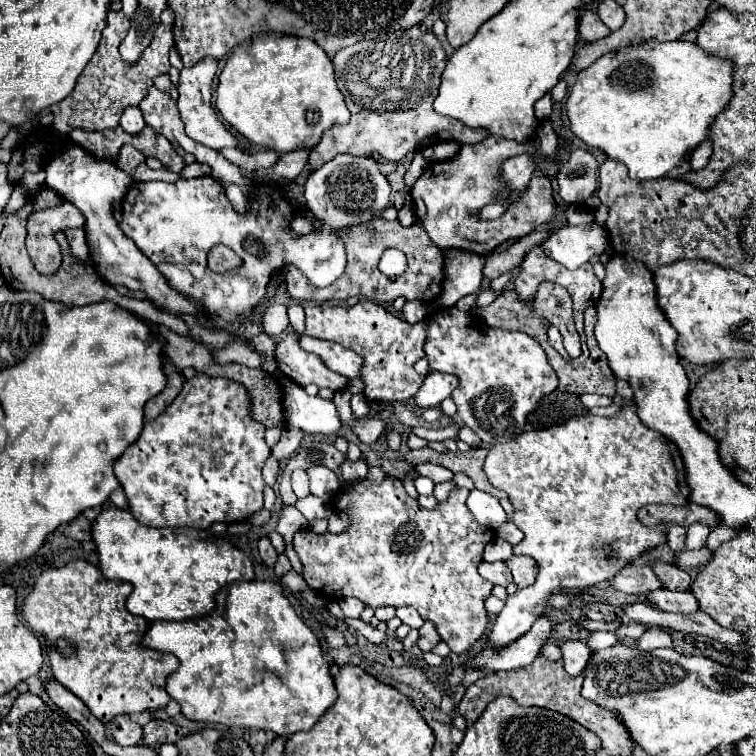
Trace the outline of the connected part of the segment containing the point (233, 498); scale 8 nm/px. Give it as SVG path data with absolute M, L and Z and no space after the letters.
M196 374L194 378L186 380L184 382L184 388L180 390L180 394L174 398L172 406L168 406L168 410L164 410L164 414L156 416L154 420L144 420L144 428L140 432L140 438L128 446L124 450L124 454L114 462L114 474L116 478L120 480L124 492L126 492L126 498L128 498L128 504L130 504L130 512L136 516L136 520L144 526L154 526L154 528L164 528L164 526L170 526L170 528L196 528L196 530L202 530L202 528L208 528L210 524L214 522L238 522L238 520L244 520L248 518L250 514L258 512L262 508L262 490L264 490L264 478L262 478L262 466L266 462L266 458L270 456L270 448L264 440L264 426L258 424L256 420L252 420L250 412L248 412L248 404L250 404L250 398L248 398L248 392L242 384L238 382L232 382L228 378L208 378L208 374Z

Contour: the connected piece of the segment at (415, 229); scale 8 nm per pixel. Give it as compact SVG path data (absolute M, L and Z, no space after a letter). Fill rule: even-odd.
M374 218L372 222L368 222L364 226L354 226L352 230L346 230L344 234L340 234L340 240L344 242L344 248L348 254L348 264L346 264L344 274L326 288L310 286L296 266L284 266L282 276L286 280L286 290L292 298L326 302L326 300L346 300L350 296L366 296L370 300L388 304L388 302L394 302L398 296L404 296L406 300L426 300L426 302L432 302L438 296L440 284L444 278L442 250L438 248L438 252L436 252L436 244L428 238L422 224L416 222L410 228L402 228L398 220L386 222L386 220ZM388 248L398 248L408 258L406 272L396 276L394 280L390 280L388 276L384 276L378 270L378 260L382 258L384 250L388 250Z

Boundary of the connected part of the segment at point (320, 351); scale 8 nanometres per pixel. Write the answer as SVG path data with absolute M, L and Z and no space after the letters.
M306 334L300 336L300 348L308 350L316 356L320 356L320 360L334 372L346 376L346 378L356 378L358 370L362 366L362 360L358 354L354 354L352 350L336 344L336 342L328 342L328 340L320 340L320 338L310 338Z

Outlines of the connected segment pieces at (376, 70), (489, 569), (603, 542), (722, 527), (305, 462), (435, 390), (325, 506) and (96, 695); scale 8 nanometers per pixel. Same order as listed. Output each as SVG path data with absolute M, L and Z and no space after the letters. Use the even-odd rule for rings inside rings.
M420 26L378 40L362 40L356 46L340 50L332 64L338 88L346 98L352 118L348 124L332 126L322 134L322 140L310 150L304 170L314 172L336 154L382 156L388 162L398 162L408 152L422 150L428 144L444 140L476 144L490 136L488 130L472 130L432 108L446 58L440 40L432 32L422 32Z
M482 562L480 566L478 566L478 570L480 570L480 574L486 578L486 580L490 580L492 584L498 584L498 586L508 586L510 582L512 582L512 574L510 574L510 570L506 568L506 564L504 562Z
M618 380L616 392L624 398L622 408L612 418L600 416L574 416L564 424L550 426L544 430L524 432L512 442L494 444L484 460L484 472L488 482L506 492L510 504L514 508L512 516L508 518L524 532L524 540L514 546L514 554L532 556L538 564L538 576L532 586L508 596L504 610L498 614L492 634L490 646L500 648L514 642L518 636L526 634L540 614L548 608L548 598L556 592L564 592L570 588L590 588L600 582L612 580L612 576L624 568L630 560L638 558L644 550L654 548L664 542L664 530L648 528L638 522L636 512L646 504L674 504L684 506L688 504L688 484L684 476L684 464L680 452L674 442L666 436L646 428L634 408L634 392L628 382ZM568 508L576 508L574 516L578 524L566 526L562 522L564 516L572 516L566 512Z
M718 524L710 534L708 534L708 540L706 540L706 544L708 544L708 548L710 550L716 550L722 542L726 542L726 540L730 540L732 536L736 536L740 532L740 528L728 528L726 524Z
M304 434L300 448L296 450L296 454L286 462L286 468L282 472L282 482L284 478L288 478L288 474L294 468L310 468L316 464L328 466L330 470L336 470L340 462L344 462L344 454L338 452L332 444L328 444L322 436L314 436L314 434Z
M428 372L422 386L418 388L414 402L420 408L432 408L438 406L442 400L446 400L452 390L456 388L456 378L452 374L442 374L442 372Z
M308 496L308 498L300 498L294 504L304 516L306 520L316 520L316 518L330 518L332 516L332 506L328 500L316 498L316 496Z
M72 560L62 568L52 568L40 574L32 594L24 600L24 618L30 630L44 636L48 658L56 682L74 692L88 710L102 722L110 722L118 714L134 714L144 710L158 710L170 702L166 692L166 678L178 670L180 662L174 654L150 650L142 646L148 630L148 620L134 616L126 610L126 598L132 592L130 582L106 580L98 566L86 560Z

